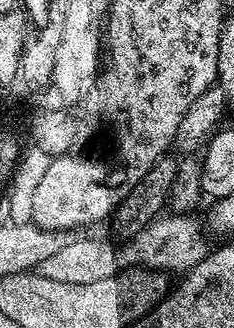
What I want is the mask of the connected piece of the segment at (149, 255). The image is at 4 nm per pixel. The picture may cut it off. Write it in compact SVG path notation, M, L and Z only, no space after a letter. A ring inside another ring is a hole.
M188 212L161 213L151 219L135 235L136 242L124 246L120 254L112 242L104 238L73 237L58 252L53 252L42 260L38 273L46 276L46 280L58 280L62 284L94 284L94 280L106 280L106 276L119 274L122 269L120 258L124 264L139 264L141 267L161 272L187 272L198 265L210 253L210 245L204 239L204 230L196 218L191 218Z

